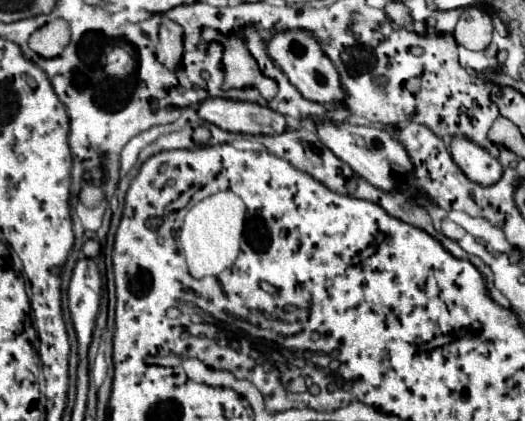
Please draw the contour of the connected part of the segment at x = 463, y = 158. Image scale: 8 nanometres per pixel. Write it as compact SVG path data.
M455 137L451 141L451 157L471 181L483 187L497 183L503 175L501 163L469 139Z

